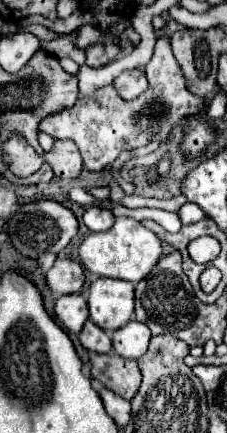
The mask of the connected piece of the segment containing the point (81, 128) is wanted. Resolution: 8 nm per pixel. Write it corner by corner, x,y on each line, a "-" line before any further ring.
158,37
156,41
154,55
146,65
146,77
150,89
134,101
124,101
116,93
114,85
104,85
86,99
78,95
76,103
70,109
62,109
44,117
40,131
46,131
58,139
74,139
88,171
102,171
108,163
116,161
122,151
132,151
150,141
166,141
174,123
186,117
190,109
202,109
204,101
202,97
196,97
188,91
182,69
172,55
170,41
164,37

